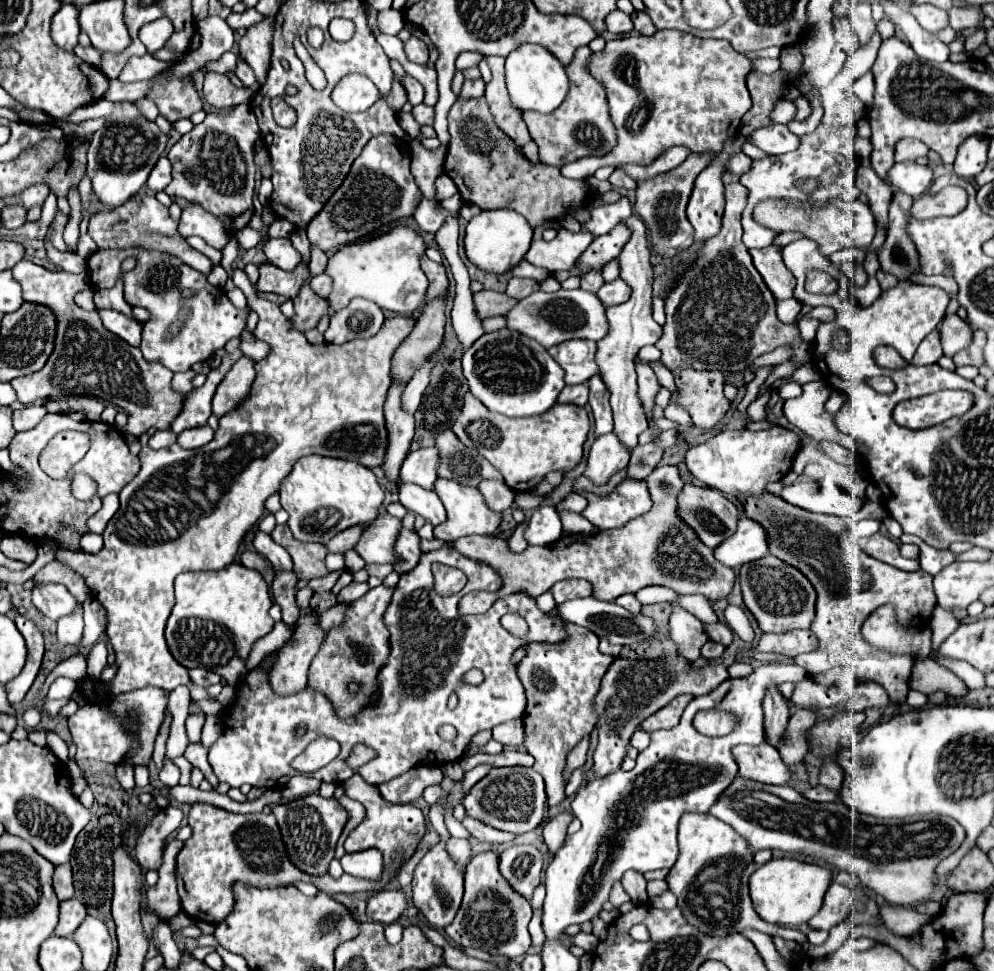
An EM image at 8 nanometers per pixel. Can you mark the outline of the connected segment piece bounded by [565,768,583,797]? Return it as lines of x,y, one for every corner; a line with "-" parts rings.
582,768
576,769
569,780
569,784
565,787
566,797
575,794
581,786
583,778
583,770

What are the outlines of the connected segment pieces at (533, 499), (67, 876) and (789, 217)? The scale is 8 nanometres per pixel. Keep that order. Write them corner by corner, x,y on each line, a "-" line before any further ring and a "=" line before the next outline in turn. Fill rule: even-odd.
521,492
521,494
517,494
515,504
517,504
521,510
535,510
535,508
539,508
539,506
543,504
543,498
541,498
541,496
531,496
531,494
527,494
527,492
=
61,864
55,868
53,874
53,890
59,900
69,900
73,898
73,876
71,876
71,864
=
835,198
831,200
831,204
827,204
827,208
815,208
815,212
807,212
807,208
799,208
799,204
783,204
783,200
763,200
763,204
755,206
755,220
777,234
801,232
803,236
815,240
821,252
831,254
843,248
869,246
875,236
875,218
869,206
859,200
845,202
841,198

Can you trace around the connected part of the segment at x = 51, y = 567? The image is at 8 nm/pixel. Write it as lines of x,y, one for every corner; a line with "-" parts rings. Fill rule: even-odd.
53,560
53,562
49,562
45,568
41,568
41,570
33,576
33,580
35,580
37,586
39,586
39,584
45,584
45,582
63,584
63,586
67,586
67,588
71,590
71,594
73,594
79,602
85,602
85,600
91,596
91,592
89,592
89,588
87,588
85,580
83,580
75,570
71,570
69,566
61,564
59,560

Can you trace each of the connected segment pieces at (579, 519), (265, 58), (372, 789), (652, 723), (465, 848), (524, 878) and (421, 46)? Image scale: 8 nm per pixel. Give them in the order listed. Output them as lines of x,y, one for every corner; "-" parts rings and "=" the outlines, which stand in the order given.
561,510
561,522
563,522
563,530
571,532
571,534
573,532
579,532
579,534
597,534
599,532
581,514
575,514
569,510
=
265,17
260,24
249,28
247,34
239,41
239,55
255,70
259,84
265,82
271,66
274,21
274,17
=
355,774
347,782
343,782
343,788
345,788
345,794
349,798
359,800
367,808
365,820
345,840
347,852
361,852
367,848
379,848
383,852
385,866
389,866
397,860
397,852
399,852
399,856
405,856
405,852
409,856
417,848
419,838
425,834
425,816
417,806
413,806
413,804
403,804
403,806
389,804
387,800
383,800
383,796
379,796
377,786
367,784
359,774
=
687,694
677,696
675,700
671,700
671,704
667,704
667,708
661,708
659,712
655,712
655,716
643,720
641,730
655,732
655,730
661,730
661,728
673,728
673,726
679,722
685,706
687,706
691,700
693,700
693,696
687,696
=
449,838
445,844
445,850
455,862
459,862
461,866
465,866
471,858
471,846
467,840
459,840
459,838
=
513,844
501,854
499,870
519,894
531,898
533,890
543,882
545,854
533,844
=
411,36
407,42
405,42
405,54
411,62
417,62
417,64
427,64
429,62
429,50
427,50
427,44
415,36

